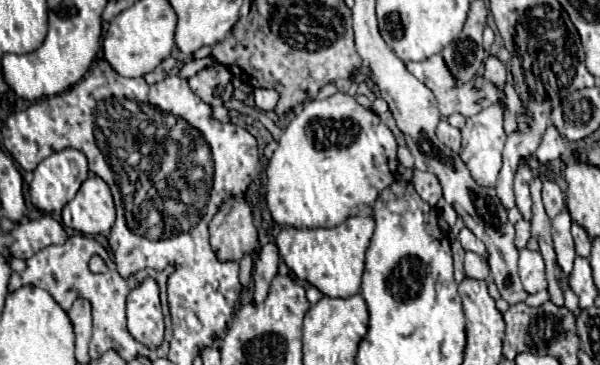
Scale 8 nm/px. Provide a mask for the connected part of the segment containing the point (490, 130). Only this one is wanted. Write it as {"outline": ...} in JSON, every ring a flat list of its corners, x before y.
{"outline":[[504,104,500,106,490,106,476,116,470,116,466,120,466,126,462,128,462,150,460,158,466,162,468,170,472,172,472,178,480,186,494,186,500,166,502,166,502,146,506,140,504,128,502,128,502,114,504,114]]}

